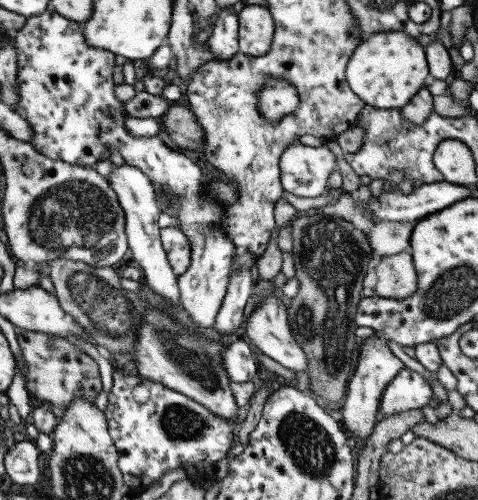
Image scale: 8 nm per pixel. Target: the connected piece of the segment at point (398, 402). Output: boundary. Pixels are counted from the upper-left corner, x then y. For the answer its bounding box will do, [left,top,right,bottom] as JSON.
[378,368,432,419]

